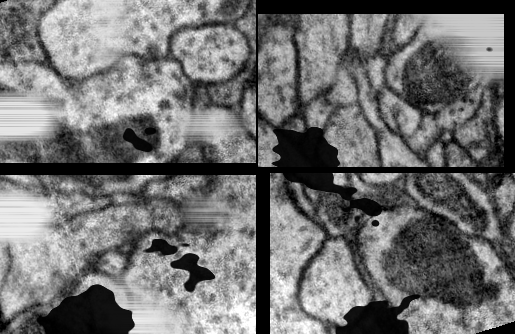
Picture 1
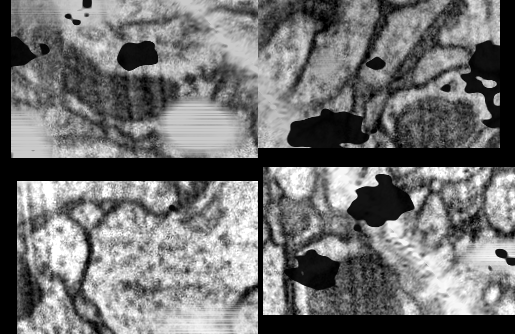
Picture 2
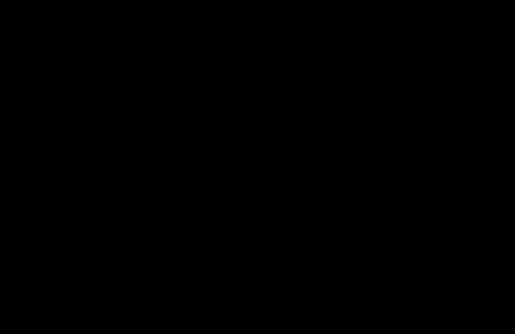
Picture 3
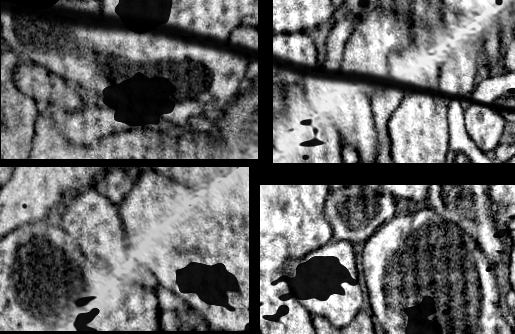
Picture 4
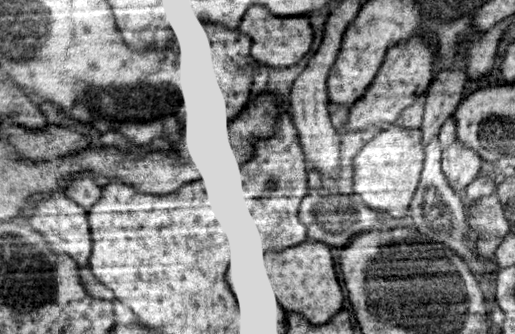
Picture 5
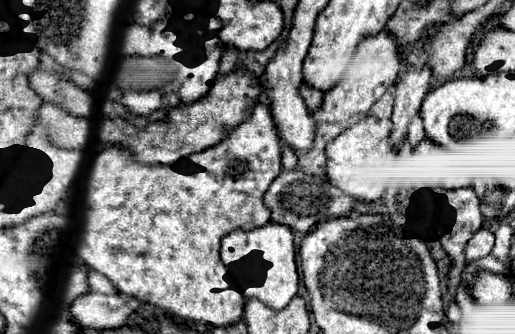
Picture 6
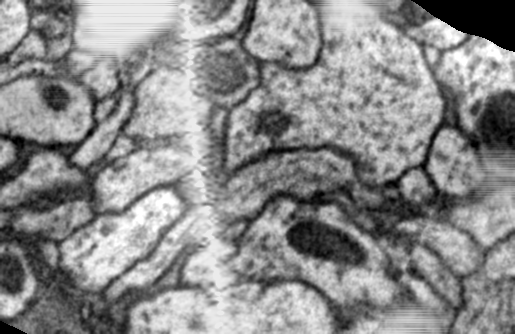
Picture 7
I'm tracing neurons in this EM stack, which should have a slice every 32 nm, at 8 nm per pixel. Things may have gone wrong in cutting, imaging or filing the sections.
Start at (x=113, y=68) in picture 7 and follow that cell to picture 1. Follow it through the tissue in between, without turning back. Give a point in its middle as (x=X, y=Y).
(x=403, y=119)

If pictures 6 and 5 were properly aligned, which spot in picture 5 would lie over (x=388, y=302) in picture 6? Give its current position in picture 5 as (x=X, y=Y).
(x=431, y=309)

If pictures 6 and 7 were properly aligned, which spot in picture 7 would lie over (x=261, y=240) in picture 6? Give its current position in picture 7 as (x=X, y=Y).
(x=275, y=46)

